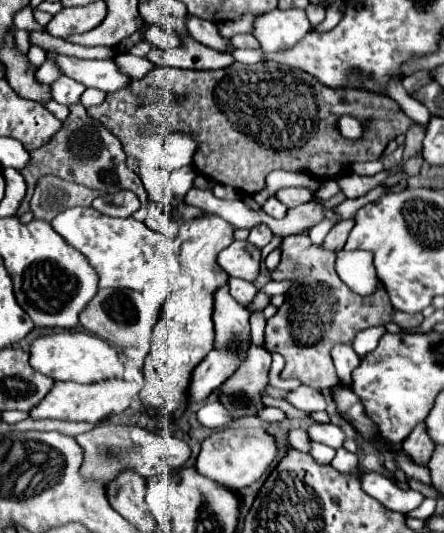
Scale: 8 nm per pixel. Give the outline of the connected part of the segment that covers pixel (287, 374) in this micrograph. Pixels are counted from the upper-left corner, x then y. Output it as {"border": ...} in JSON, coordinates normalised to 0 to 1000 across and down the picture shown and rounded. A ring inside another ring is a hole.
{"border":[[[658,441],[635,448],[635,486],[613,508],[617,527],[658,527],[658,538],[640,550],[640,568],[617,595],[599,602],[595,651],[640,666],[644,685],[631,700],[635,711],[671,711],[703,730],[761,722],[761,704],[743,670],[743,659],[761,644],[793,644],[802,625],[838,614],[892,606],[914,621],[941,617],[950,587],[923,591],[887,583],[865,542],[851,542],[838,557],[806,557],[766,527],[752,505],[752,471],[712,463],[698,445]]]}

